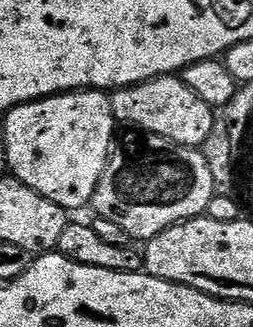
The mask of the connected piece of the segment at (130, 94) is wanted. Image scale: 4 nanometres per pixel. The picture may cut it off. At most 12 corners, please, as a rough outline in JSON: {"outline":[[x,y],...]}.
{"outline":[[178,74],[110,92],[116,124],[202,148],[217,122]]}

